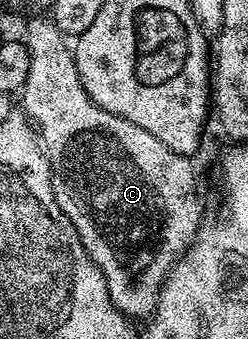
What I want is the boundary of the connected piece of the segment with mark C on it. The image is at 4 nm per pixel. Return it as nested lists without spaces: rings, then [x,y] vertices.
[[[52,18],[31,20],[29,28],[26,29],[25,35],[23,34],[23,42],[29,51],[30,68],[27,69],[27,81],[19,92],[19,107],[25,118],[33,124],[45,156],[49,158],[51,189],[55,193],[55,201],[65,215],[65,219],[71,221],[71,225],[75,227],[75,233],[79,235],[83,249],[89,254],[89,260],[103,273],[115,309],[130,320],[136,321],[141,318],[144,320],[153,314],[159,301],[161,287],[164,285],[166,277],[169,276],[169,270],[183,258],[203,222],[201,199],[197,196],[197,171],[193,168],[194,160],[190,156],[180,155],[167,149],[167,145],[163,145],[163,141],[151,137],[151,133],[147,133],[147,129],[139,129],[139,125],[131,125],[131,121],[127,121],[123,117],[115,117],[115,113],[107,113],[107,109],[99,109],[99,105],[95,105],[95,101],[91,101],[91,97],[87,97],[87,89],[83,89],[83,81],[77,72],[74,48],[70,44],[69,47],[65,44],[68,43],[66,36],[62,35],[61,31],[53,24]]]

